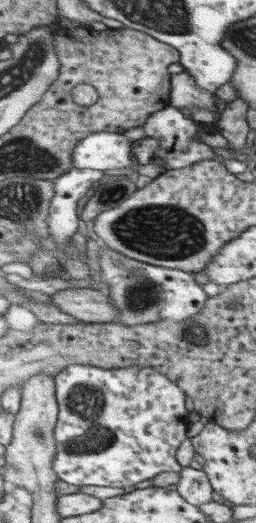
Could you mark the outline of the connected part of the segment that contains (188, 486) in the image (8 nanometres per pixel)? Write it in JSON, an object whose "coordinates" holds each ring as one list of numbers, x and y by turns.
{"coordinates":[[185,467,182,474,183,479,179,483,178,490,188,501,191,501,191,504,201,507,220,499,217,493,213,493,213,484,211,484,209,474,204,468,197,470]]}

